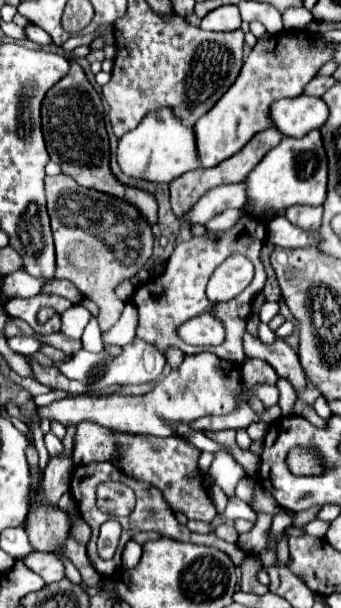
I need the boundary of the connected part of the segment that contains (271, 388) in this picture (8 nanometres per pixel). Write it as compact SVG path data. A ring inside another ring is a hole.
M259 385L259 389L255 389L255 395L263 401L265 407L277 405L279 401L279 389L275 385Z

